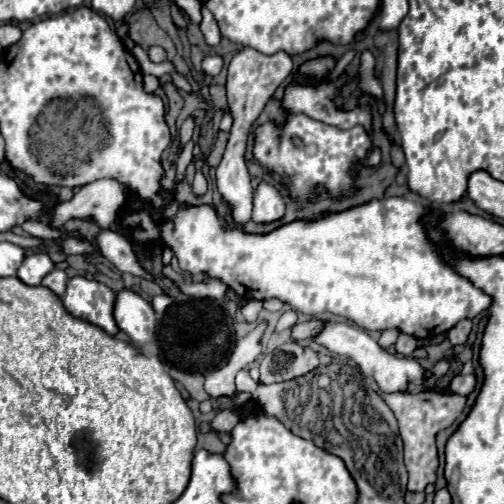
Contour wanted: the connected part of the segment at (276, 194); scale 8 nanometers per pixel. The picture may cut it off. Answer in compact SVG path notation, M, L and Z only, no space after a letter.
M262 181L256 191L254 191L254 213L252 213L252 221L254 223L274 223L278 219L284 217L284 201L280 191L272 185Z

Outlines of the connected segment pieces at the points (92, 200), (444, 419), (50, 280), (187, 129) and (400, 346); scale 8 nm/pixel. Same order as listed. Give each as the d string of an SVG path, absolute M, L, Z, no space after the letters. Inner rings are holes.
M98 179L80 187L72 201L52 209L52 227L62 227L68 219L94 219L100 229L108 229L126 205L128 189L116 179Z
M422 391L422 393L392 393L382 395L384 403L392 409L398 419L400 437L404 441L404 463L408 469L408 491L424 491L426 485L436 483L438 473L438 449L436 449L436 435L448 429L464 411L466 397L454 393L438 393L438 391Z
M54 269L52 273L48 273L48 275L44 277L42 285L44 285L44 287L48 287L50 291L54 291L58 297L62 297L62 295L64 295L64 291L66 291L66 281L68 281L66 273L64 273L62 269Z
M186 119L184 123L182 123L182 127L180 127L180 147L178 147L178 155L182 153L182 147L190 141L190 137L192 137L192 131L194 131L194 119Z
M401 333L395 343L395 349L398 353L404 356L411 356L417 348L417 339Z

